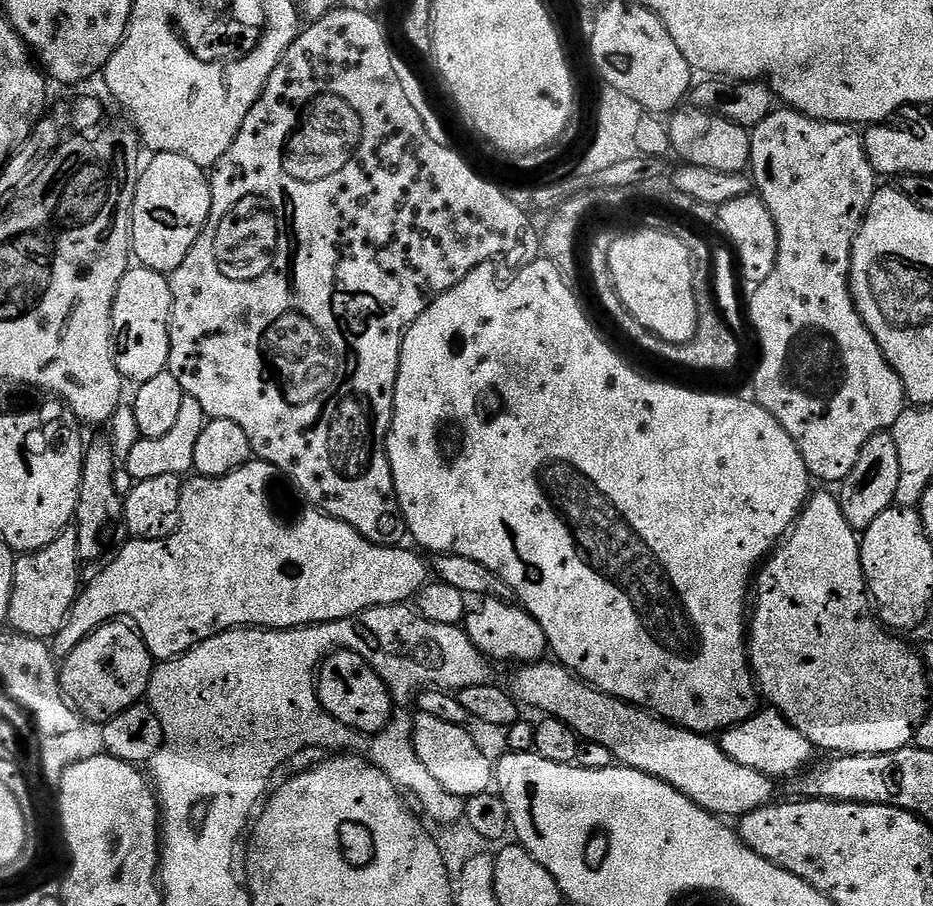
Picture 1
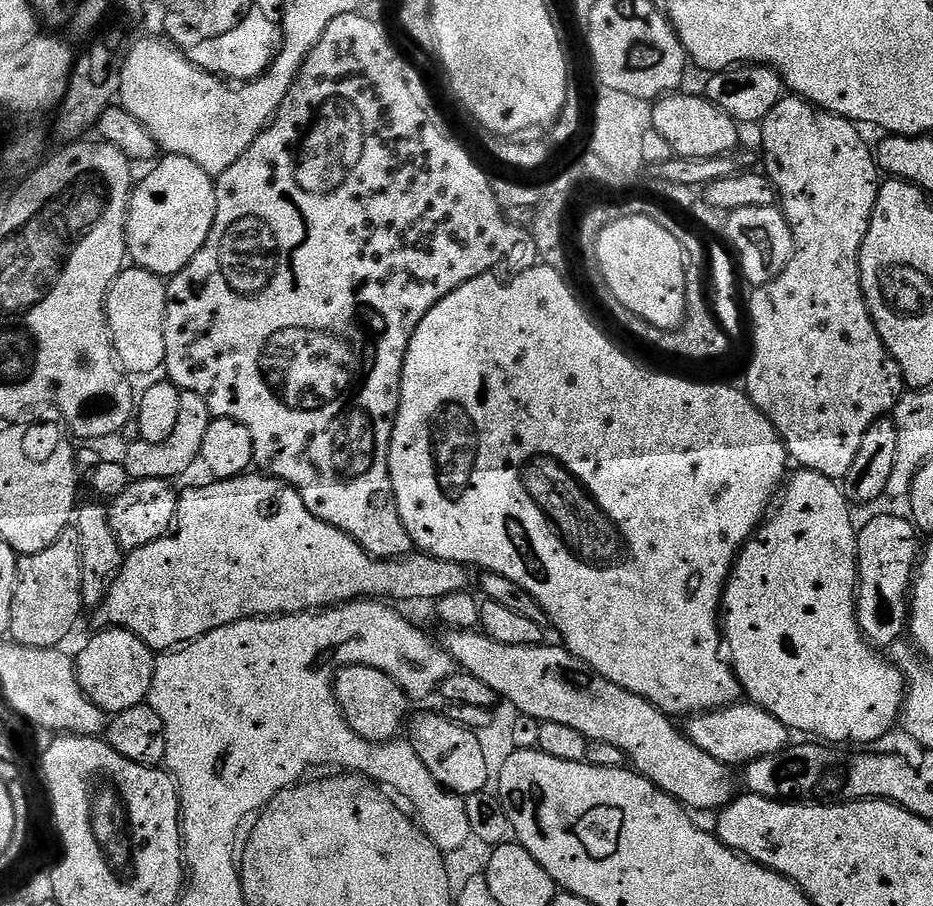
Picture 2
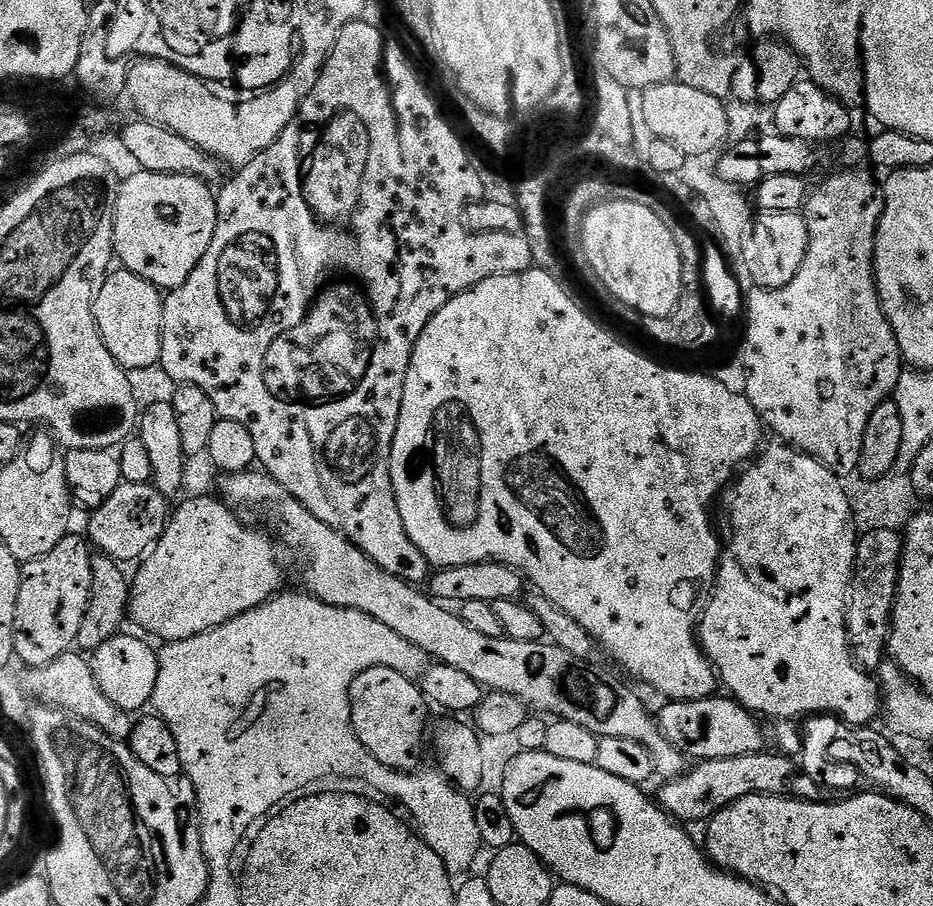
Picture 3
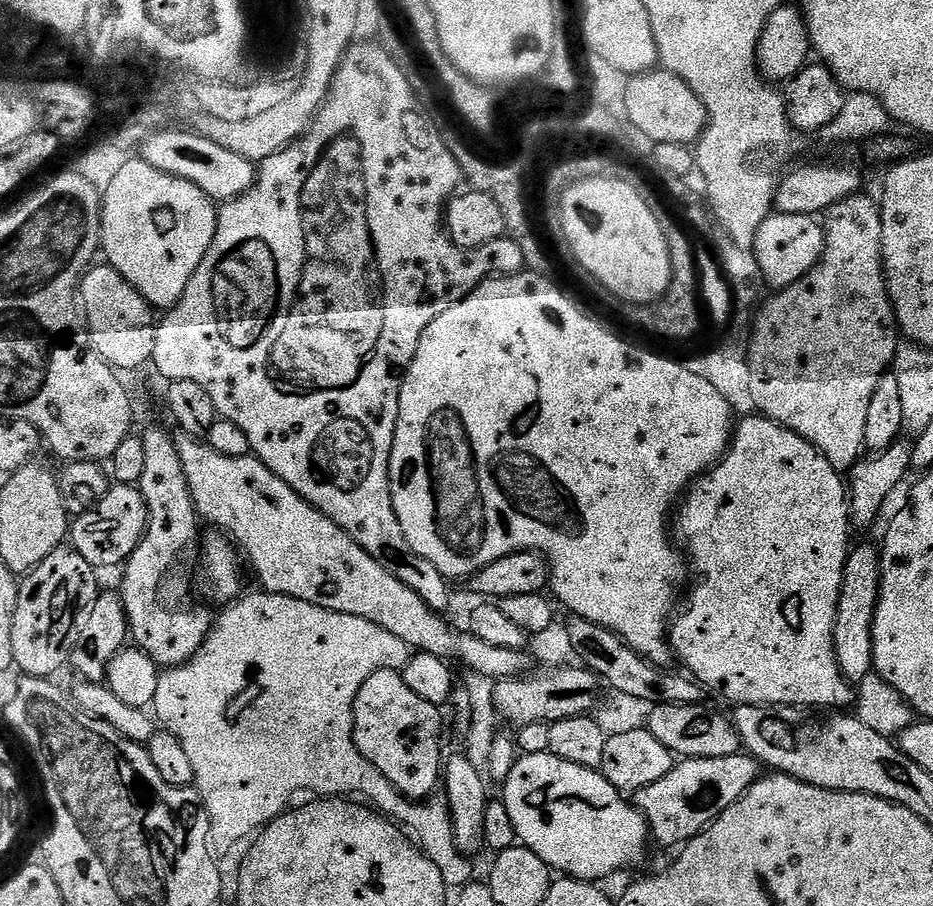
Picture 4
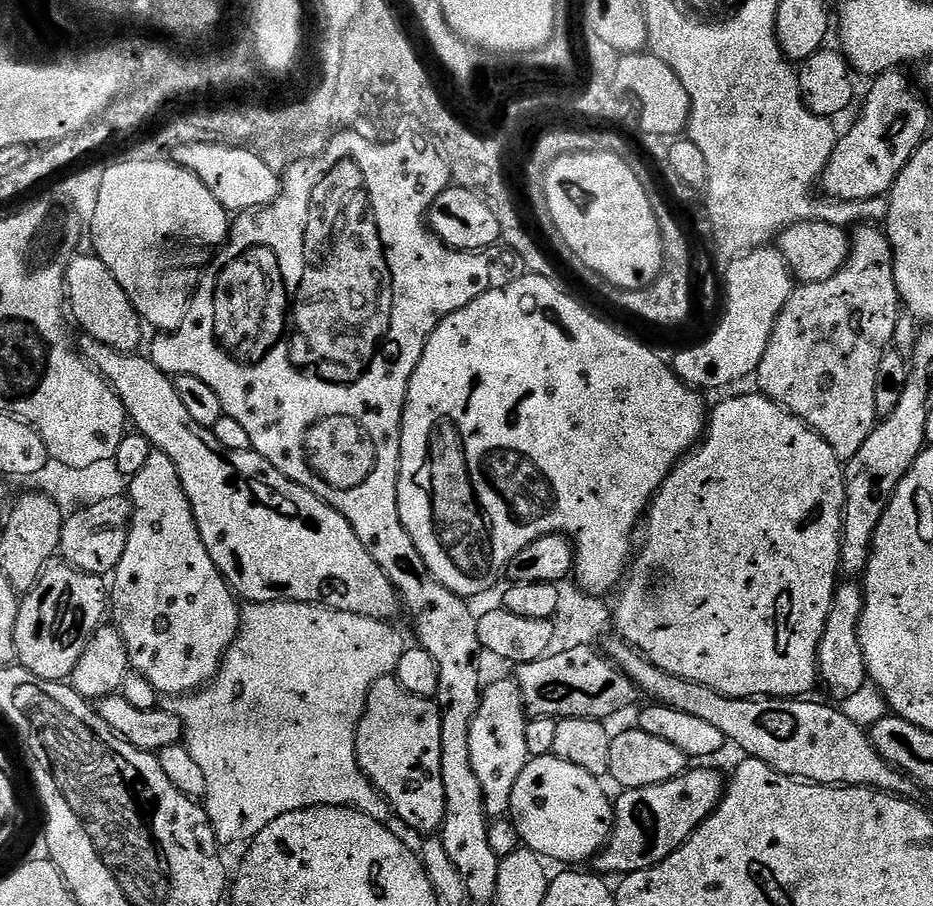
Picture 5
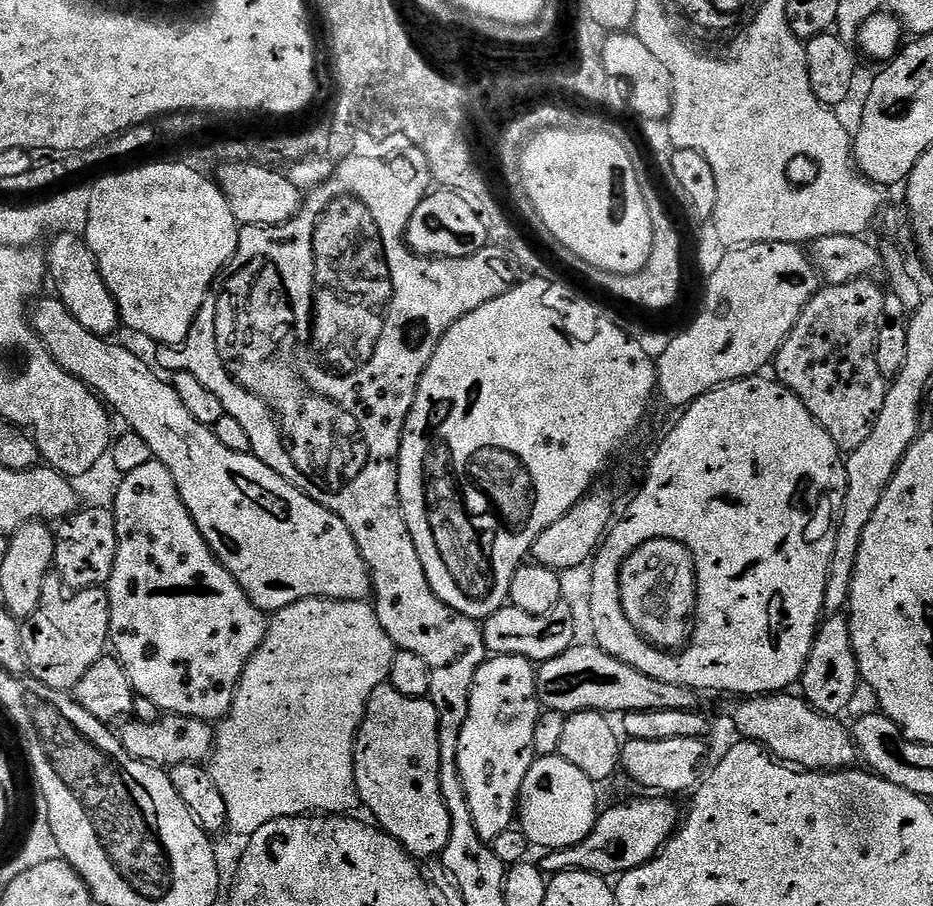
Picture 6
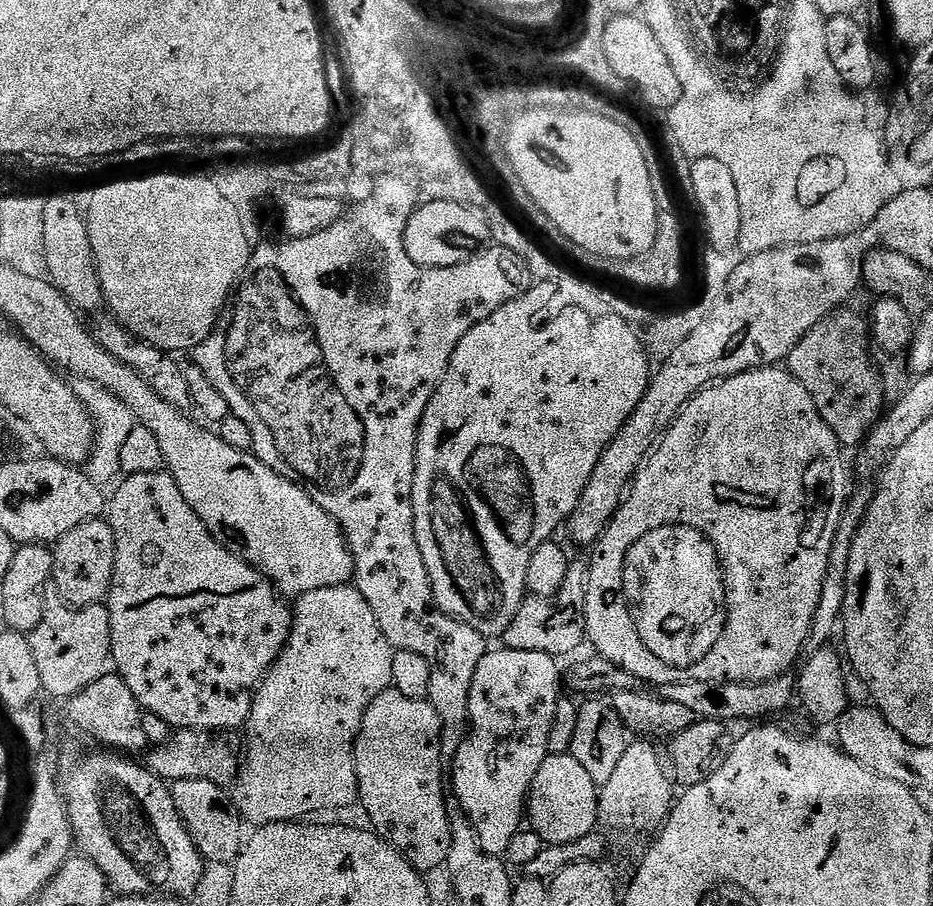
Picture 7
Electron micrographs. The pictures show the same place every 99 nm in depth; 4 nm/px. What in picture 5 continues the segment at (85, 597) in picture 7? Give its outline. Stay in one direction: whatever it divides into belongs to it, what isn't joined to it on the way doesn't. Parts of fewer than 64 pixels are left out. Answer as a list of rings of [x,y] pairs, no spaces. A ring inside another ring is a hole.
[[[127,495],[107,499],[106,502],[72,512],[65,519],[60,539],[59,555],[63,563],[71,564],[79,572],[86,572],[89,576],[97,578],[115,573],[122,558],[122,550],[126,550],[126,538],[131,521],[132,506]]]

